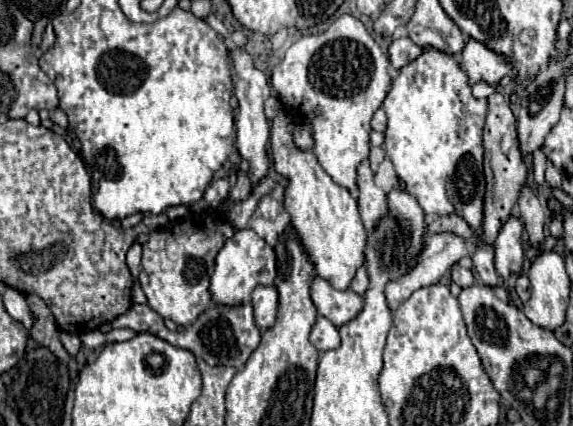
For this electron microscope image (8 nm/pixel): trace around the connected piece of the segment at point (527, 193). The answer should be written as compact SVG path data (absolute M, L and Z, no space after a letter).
M524 186L522 192L520 192L520 200L518 200L518 210L520 210L520 218L524 222L524 228L528 232L528 246L526 246L526 256L530 260L538 258L538 254L542 252L540 248L536 248L534 244L542 244L544 242L544 232L542 232L542 226L544 226L544 212L540 208L540 202L536 198L536 194Z

